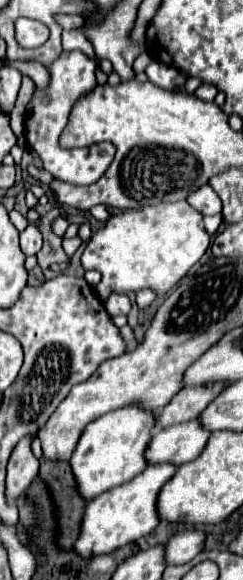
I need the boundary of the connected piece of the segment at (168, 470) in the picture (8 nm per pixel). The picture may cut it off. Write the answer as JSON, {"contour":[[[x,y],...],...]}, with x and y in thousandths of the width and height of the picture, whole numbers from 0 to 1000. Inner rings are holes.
{"contour":[[[704,800],[605,803],[588,810],[588,817],[564,817],[539,831],[481,838],[481,841],[449,845],[440,852],[416,852],[407,859],[383,859],[374,866],[358,866],[358,872],[342,879],[333,907],[325,907],[325,924],[300,938],[300,948],[333,962],[424,959],[424,955],[457,955],[481,945],[506,945],[506,941],[605,924],[654,903],[646,879],[638,879],[646,852],[663,845],[663,838],[720,817],[720,810],[728,807]]]}

